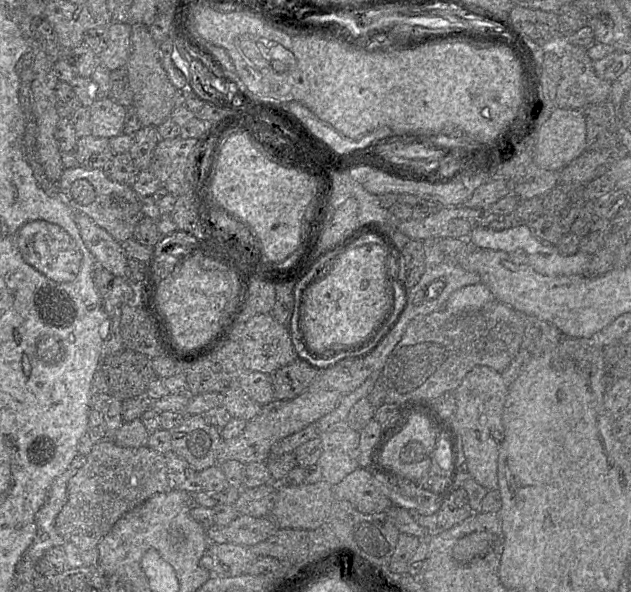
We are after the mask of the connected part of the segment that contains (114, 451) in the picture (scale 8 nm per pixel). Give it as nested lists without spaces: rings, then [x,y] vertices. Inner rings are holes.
[[[111,438],[98,442],[86,456],[85,463],[70,479],[67,486],[67,500],[56,518],[56,531],[66,543],[77,547],[83,566],[98,566],[98,544],[109,533],[115,523],[127,512],[139,506],[152,496],[166,492],[171,487],[165,456],[148,446],[124,448]]]

